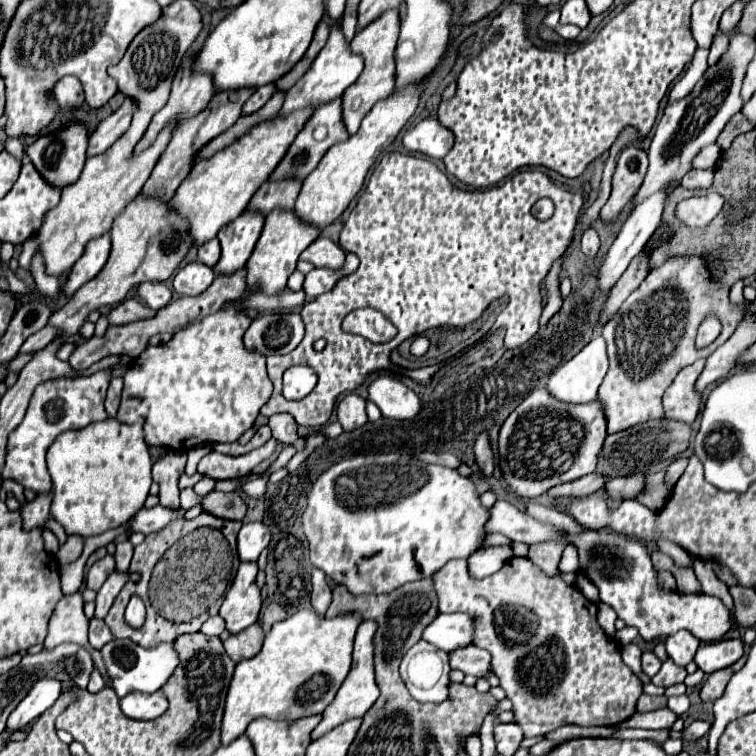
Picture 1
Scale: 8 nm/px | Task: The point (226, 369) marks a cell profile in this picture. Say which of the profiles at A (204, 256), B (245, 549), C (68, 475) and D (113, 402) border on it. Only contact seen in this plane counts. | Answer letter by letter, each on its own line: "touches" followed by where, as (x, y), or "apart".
A: apart
B: apart
C: touches (134, 422)
D: touches (121, 397)

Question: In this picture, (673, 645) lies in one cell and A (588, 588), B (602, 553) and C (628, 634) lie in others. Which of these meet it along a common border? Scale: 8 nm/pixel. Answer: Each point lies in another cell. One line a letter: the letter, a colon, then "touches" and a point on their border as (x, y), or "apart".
A: apart
B: touches (688, 631)
C: apart

